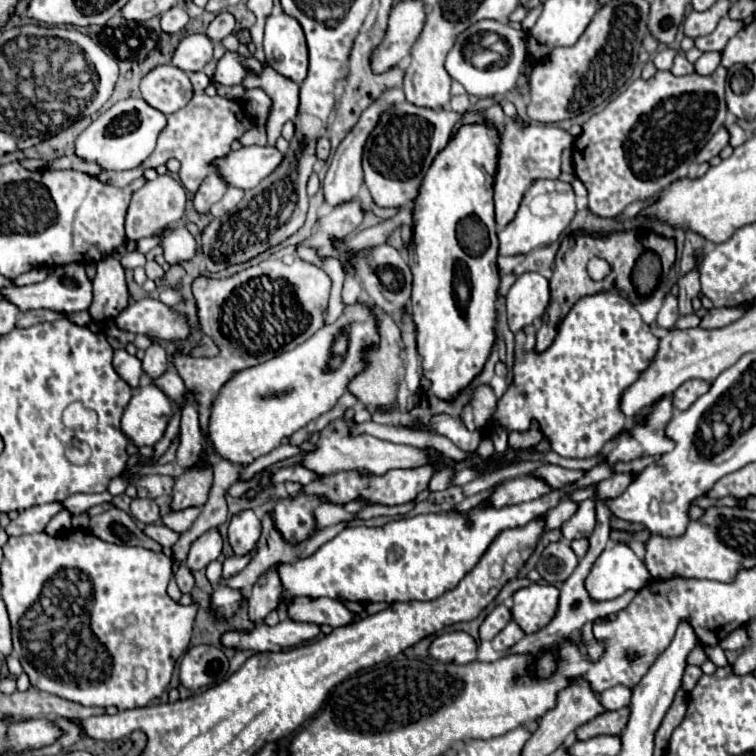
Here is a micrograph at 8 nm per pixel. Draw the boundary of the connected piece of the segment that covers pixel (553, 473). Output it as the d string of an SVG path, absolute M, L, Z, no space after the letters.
M545 463L533 471L533 477L543 479L551 489L561 489L561 487L577 481L579 477L583 477L583 471L569 471L569 469Z

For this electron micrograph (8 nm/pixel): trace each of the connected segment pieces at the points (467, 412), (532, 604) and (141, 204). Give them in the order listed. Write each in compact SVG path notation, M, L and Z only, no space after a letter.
M479 385L471 395L469 405L465 405L461 411L461 419L465 427L467 429L485 429L493 415L495 403L497 403L495 391L489 385Z
M531 583L513 593L513 621L525 631L535 633L551 621L555 615L555 605L559 603L559 589L553 585Z
M159 175L155 181L147 181L139 191L133 193L127 219L125 219L125 237L127 239L141 239L151 237L159 229L177 223L183 217L185 211L185 189L179 181L175 181L171 175Z

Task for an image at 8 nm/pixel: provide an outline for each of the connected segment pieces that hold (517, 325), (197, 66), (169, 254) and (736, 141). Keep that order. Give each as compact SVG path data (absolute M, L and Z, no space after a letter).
M523 273L517 277L517 281L513 283L513 287L509 289L507 297L507 321L509 321L509 329L513 333L521 331L523 327L531 325L535 317L541 317L543 311L547 309L547 303L549 303L549 281L541 275L541 273Z
M189 35L185 37L175 55L173 65L185 73L203 71L203 67L213 59L213 43L207 35Z
M181 227L181 231L171 231L169 235L161 237L159 245L163 247L165 261L171 265L191 259L199 247L195 237L185 227Z
M729 123L727 125L727 129L729 129L729 133L731 133L731 147L739 147L739 145L743 145L745 141L747 141L747 135L745 135L745 131L737 125L737 123Z

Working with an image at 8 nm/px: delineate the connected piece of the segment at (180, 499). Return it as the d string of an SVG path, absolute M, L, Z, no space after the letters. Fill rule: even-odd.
M211 465L201 469L187 469L179 475L173 487L173 499L169 509L183 511L187 507L201 507L207 501L209 489L213 483L213 469Z

